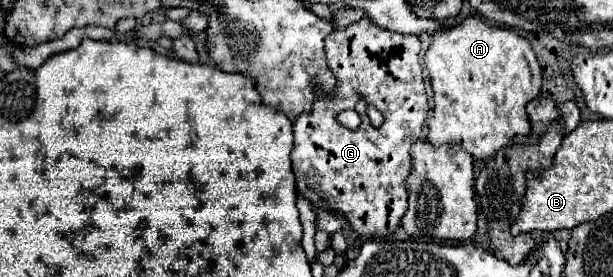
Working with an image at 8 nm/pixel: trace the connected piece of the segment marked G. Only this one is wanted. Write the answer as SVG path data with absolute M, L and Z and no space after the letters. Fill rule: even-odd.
M367 17L341 31L331 31L325 37L327 65L337 79L335 97L315 97L311 113L301 113L295 119L295 147L291 151L293 173L297 179L297 191L313 207L327 209L345 215L351 229L365 237L393 235L399 227L403 213L407 211L405 179L411 169L411 145L419 139L423 121L427 117L427 95L419 65L419 39L403 33L391 33L373 25ZM373 105L385 117L381 127L373 127L367 117L367 107ZM343 109L353 109L361 117L361 125L351 131L343 127L335 117Z

